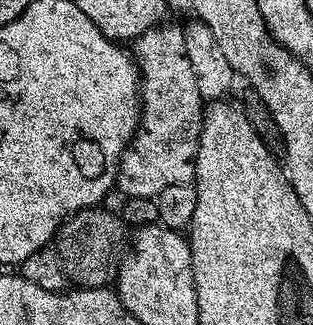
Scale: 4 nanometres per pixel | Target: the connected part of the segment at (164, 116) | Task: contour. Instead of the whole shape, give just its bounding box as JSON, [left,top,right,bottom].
[116,22,204,198]

